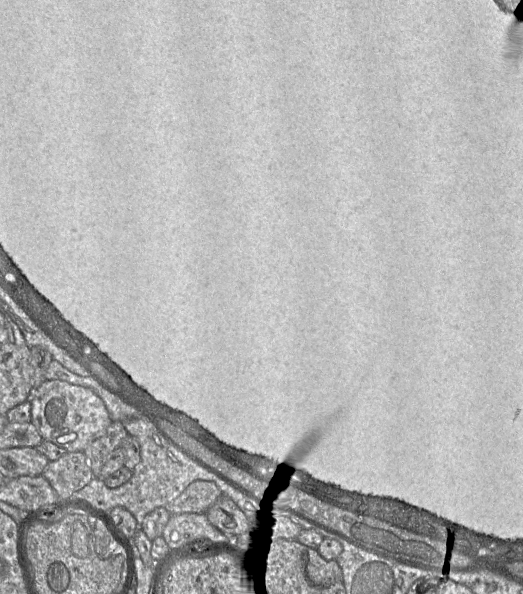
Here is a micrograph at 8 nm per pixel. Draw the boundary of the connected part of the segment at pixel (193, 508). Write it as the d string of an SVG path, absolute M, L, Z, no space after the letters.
M197 480L169 505L171 514L206 513L206 511L221 497L220 489L211 481Z

